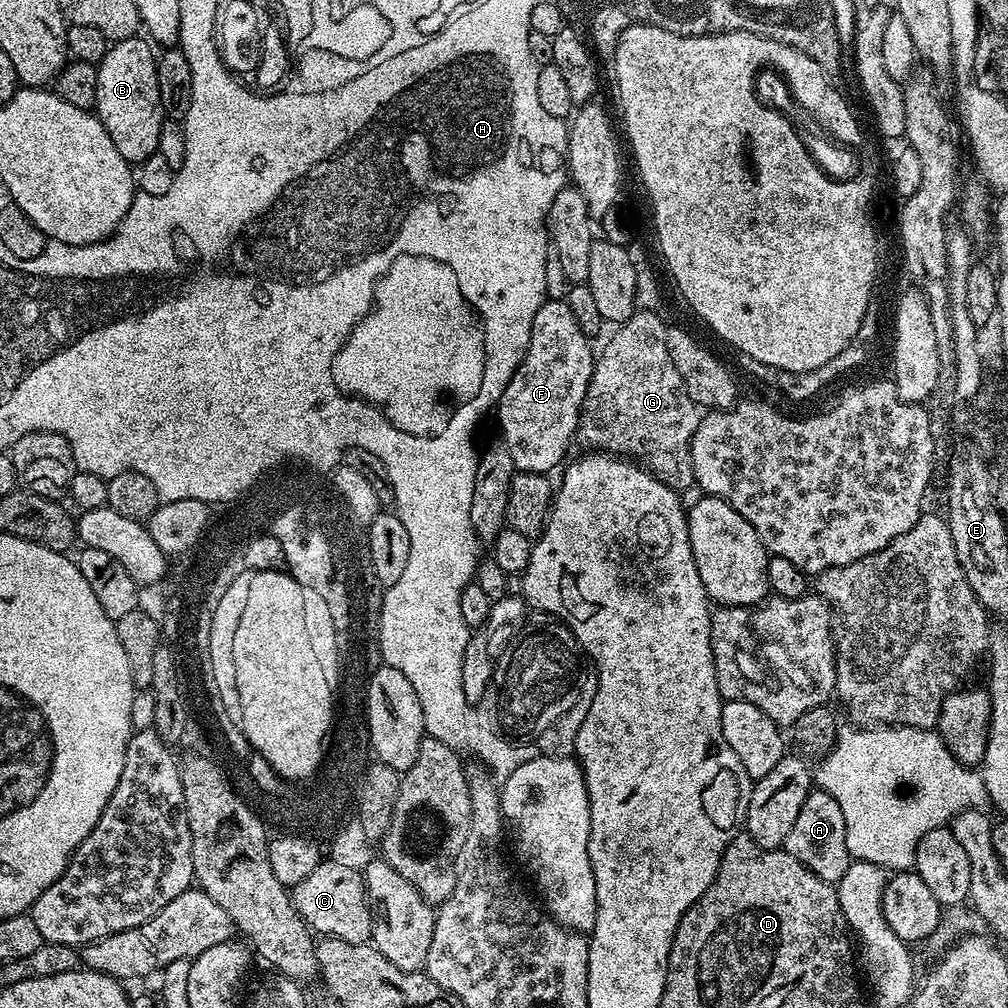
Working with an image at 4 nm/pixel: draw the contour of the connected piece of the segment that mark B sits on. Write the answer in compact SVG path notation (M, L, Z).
M134 35L129 40L115 41L96 65L98 90L94 115L106 126L106 134L110 134L118 154L133 166L156 153L158 134L166 119L158 94L156 57L153 45Z

